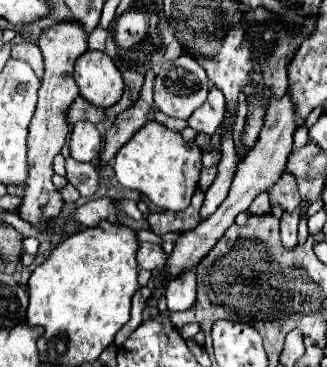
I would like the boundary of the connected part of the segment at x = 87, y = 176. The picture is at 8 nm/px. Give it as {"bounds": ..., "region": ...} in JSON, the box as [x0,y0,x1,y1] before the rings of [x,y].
{"bounds":[67,158,99,198],"region":[[[67,158],[67,180],[81,192],[81,196],[89,198],[99,188],[99,166],[97,162],[75,162],[73,158]]]}

